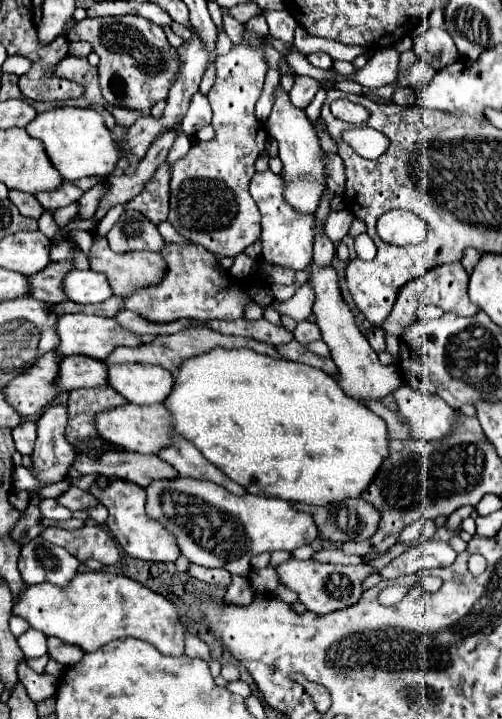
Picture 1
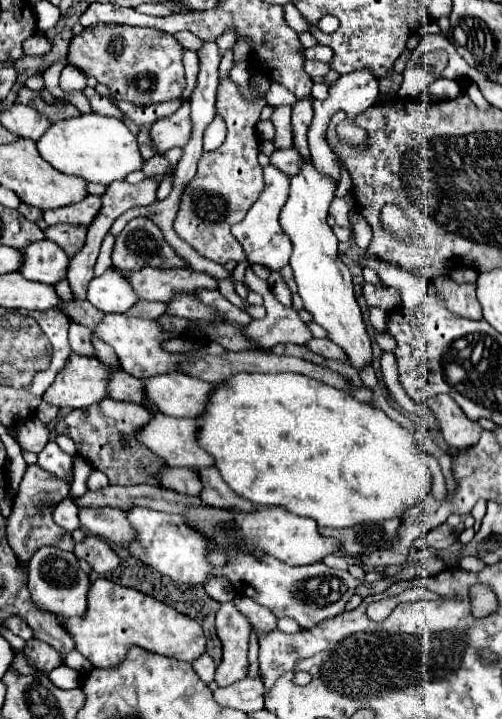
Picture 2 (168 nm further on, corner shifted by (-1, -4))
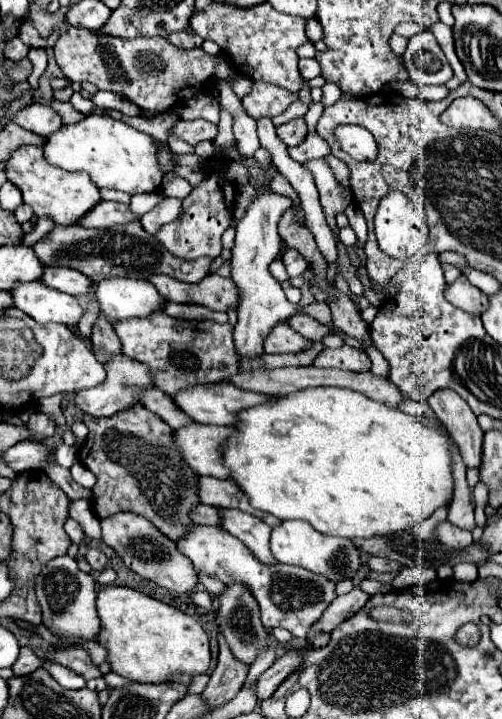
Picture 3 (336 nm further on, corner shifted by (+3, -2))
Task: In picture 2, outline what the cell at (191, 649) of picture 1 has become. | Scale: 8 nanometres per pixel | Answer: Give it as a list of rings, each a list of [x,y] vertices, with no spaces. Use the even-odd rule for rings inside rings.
[[[203,653],[201,657],[197,657],[191,665],[197,671],[197,675],[201,677],[201,681],[205,681],[205,683],[213,681],[213,677],[215,677],[215,661],[213,661],[213,657],[209,653]]]

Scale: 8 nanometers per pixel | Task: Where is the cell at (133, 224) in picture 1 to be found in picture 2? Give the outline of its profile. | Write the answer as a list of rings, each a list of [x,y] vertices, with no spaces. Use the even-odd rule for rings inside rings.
[[[145,217],[131,219],[117,235],[113,247],[113,267],[135,271],[141,267],[185,267],[185,261],[165,241],[161,229]]]

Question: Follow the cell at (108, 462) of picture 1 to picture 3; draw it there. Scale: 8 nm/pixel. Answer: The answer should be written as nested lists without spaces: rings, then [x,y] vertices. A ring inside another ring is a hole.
[[[199,477],[199,499],[205,505],[223,507],[223,509],[241,509],[245,513],[251,513],[265,521],[269,527],[275,527],[277,521],[273,515],[257,511],[251,507],[249,499],[245,499],[245,493],[231,481],[231,479],[215,479],[215,477]]]

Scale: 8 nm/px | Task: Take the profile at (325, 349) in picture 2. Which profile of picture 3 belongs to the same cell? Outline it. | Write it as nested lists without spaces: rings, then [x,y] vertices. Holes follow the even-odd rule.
[[[343,345],[341,349],[323,349],[321,355],[313,363],[315,367],[335,367],[345,371],[363,373],[371,369],[371,361],[361,349],[353,349],[349,345]]]

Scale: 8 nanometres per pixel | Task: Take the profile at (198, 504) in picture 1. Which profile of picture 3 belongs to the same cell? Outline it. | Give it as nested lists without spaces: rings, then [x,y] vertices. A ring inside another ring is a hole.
[[[283,521],[281,525],[273,527],[271,551],[279,563],[297,565],[317,575],[325,575],[333,583],[339,583],[343,579],[353,579],[361,567],[361,551],[355,547],[351,539],[325,537],[305,521]]]

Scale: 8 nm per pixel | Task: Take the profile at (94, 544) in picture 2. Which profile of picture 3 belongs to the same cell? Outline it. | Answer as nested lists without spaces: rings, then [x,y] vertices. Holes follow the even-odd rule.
[[[89,549],[87,555],[85,555],[85,559],[91,565],[91,569],[95,569],[95,571],[101,571],[105,567],[105,563],[107,563],[107,557],[99,549]]]

